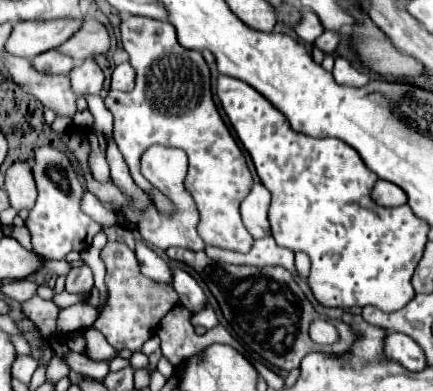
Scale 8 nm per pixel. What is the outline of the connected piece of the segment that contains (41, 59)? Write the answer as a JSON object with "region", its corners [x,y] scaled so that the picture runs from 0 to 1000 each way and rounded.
{"region":[[[127,125],[85,141],[81,151],[72,151],[72,161],[81,161],[81,176],[85,176],[85,182],[99,182],[99,187],[109,187],[109,192],[159,187],[159,182],[173,171],[173,161],[169,161],[164,146],[141,141],[141,136],[127,130]]]}

